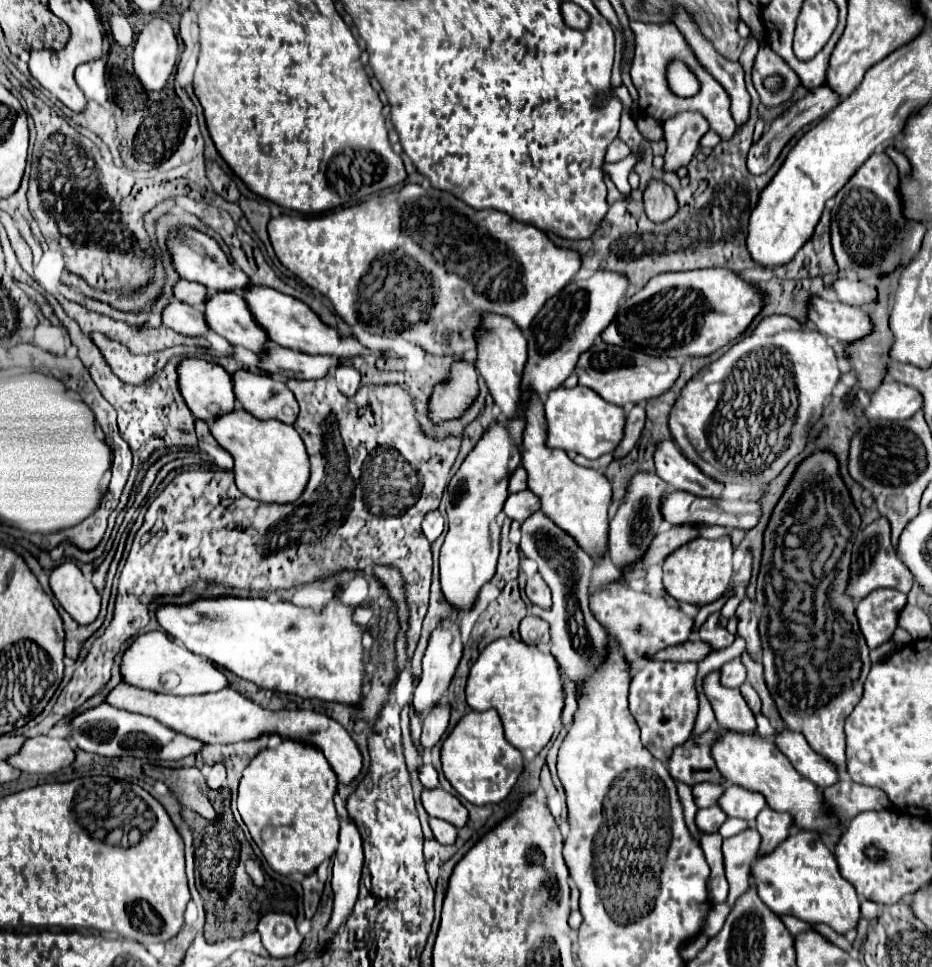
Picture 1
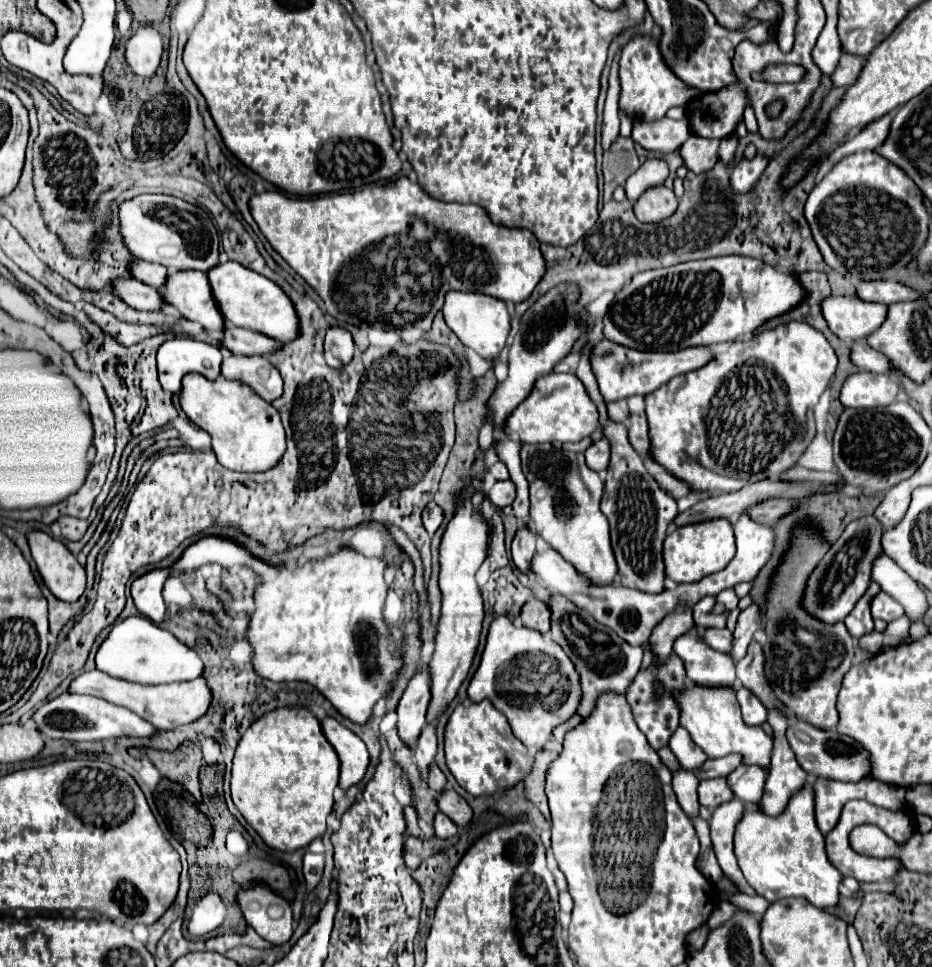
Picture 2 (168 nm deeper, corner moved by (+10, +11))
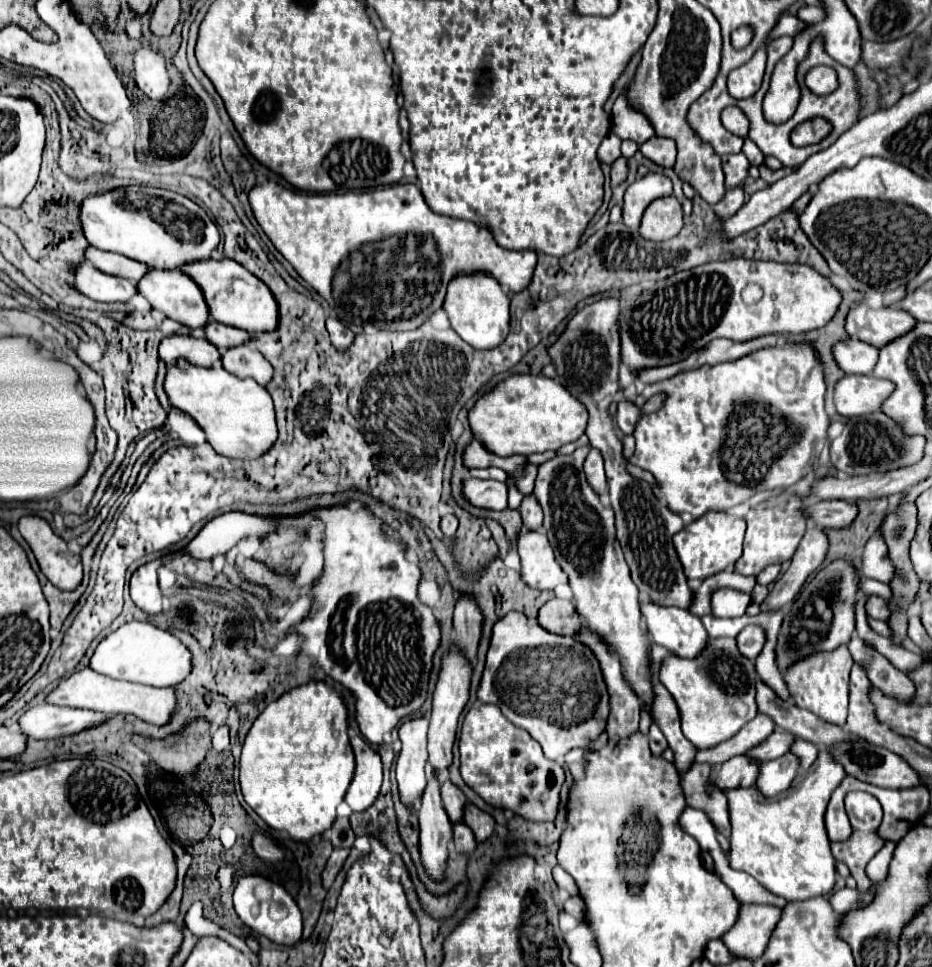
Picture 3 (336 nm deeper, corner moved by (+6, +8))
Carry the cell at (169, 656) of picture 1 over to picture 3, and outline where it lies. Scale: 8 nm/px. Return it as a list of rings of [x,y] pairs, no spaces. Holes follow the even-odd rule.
[[[148,621],[124,623],[118,631],[102,639],[90,659],[90,669],[102,675],[152,687],[172,687],[180,683],[190,673],[190,667],[190,651],[174,635]]]

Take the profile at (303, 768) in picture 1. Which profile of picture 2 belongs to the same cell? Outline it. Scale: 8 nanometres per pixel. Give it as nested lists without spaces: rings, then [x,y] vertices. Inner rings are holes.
[[[278,708],[258,718],[240,740],[232,764],[232,800],[266,846],[280,852],[296,852],[326,832],[326,816],[332,812],[332,792],[338,784],[338,768],[338,756],[324,738],[318,718],[306,708]]]

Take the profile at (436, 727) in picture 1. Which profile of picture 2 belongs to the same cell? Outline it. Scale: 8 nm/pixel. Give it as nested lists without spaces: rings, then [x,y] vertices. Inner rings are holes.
[[[424,724],[422,736],[418,738],[418,744],[414,746],[414,760],[420,768],[420,774],[426,776],[426,768],[432,764],[436,754],[436,732],[432,724]]]

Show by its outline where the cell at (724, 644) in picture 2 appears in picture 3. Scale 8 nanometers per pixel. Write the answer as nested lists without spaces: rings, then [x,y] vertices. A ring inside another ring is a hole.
[[[748,625],[738,635],[738,649],[748,659],[756,659],[758,653],[762,651],[764,643],[766,643],[766,631],[760,625]]]

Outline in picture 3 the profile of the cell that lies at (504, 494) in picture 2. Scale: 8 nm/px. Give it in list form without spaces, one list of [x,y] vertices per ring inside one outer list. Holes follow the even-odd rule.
[[[468,477],[462,481],[464,497],[480,509],[504,511],[508,507],[508,487],[500,481],[482,481]]]

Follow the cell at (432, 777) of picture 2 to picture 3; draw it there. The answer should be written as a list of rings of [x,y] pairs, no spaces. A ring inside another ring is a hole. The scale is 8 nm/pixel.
[[[450,781],[442,783],[442,801],[448,817],[452,823],[464,821],[464,807],[466,807],[466,795]]]

